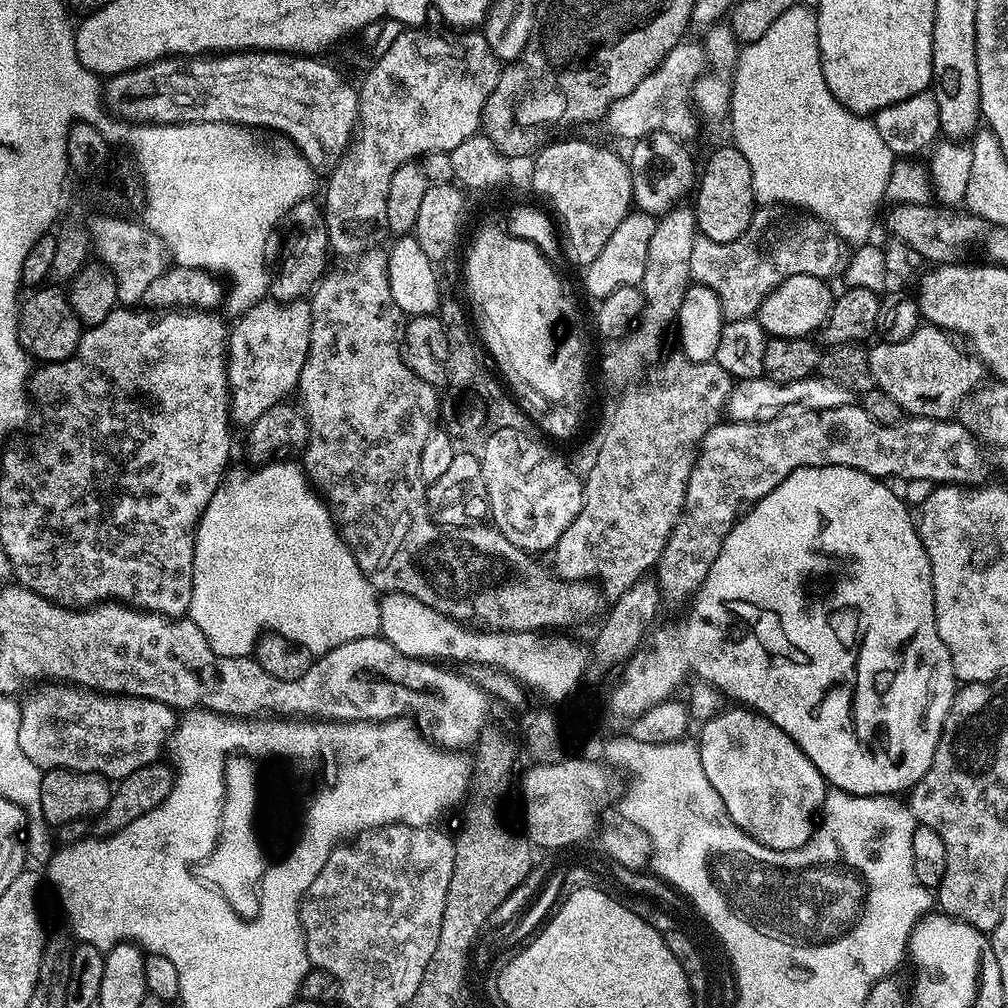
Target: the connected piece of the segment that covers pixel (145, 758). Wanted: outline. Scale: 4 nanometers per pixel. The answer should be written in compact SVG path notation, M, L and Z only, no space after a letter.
M48 686L45 688L48 688L45 692L38 693L37 696L26 702L23 701L20 709L20 725L18 726L18 746L22 746L22 754L26 754L26 758L30 758L30 762L37 764L41 770L65 768L71 772L93 772L95 776L102 776L109 782L119 782L125 780L130 774L134 774L134 770L142 770L142 766L157 763L163 757L160 756L163 752L165 755L178 725L177 709L166 706L157 700L143 700L140 696L114 696L111 694L99 696L87 690L75 690L62 686Z

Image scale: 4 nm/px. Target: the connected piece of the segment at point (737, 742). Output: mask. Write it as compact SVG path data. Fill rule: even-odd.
M743 706L728 707L699 725L698 747L702 770L706 770L710 786L718 790L718 798L722 798L722 806L726 806L728 816L743 832L749 832L759 844L770 850L798 850L798 846L812 837L812 815L815 812L817 815L823 809L825 778L814 766L814 762L806 758L802 749L762 713Z

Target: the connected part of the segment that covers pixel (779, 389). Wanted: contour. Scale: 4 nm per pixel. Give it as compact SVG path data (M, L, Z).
M819 374L807 376L798 382L778 382L777 380L761 378L759 380L739 381L739 383L733 387L732 393L729 396L727 411L730 416L732 414L731 419L733 421L747 422L750 420L769 420L770 418L780 415L782 412L795 409L797 406L801 409L809 408L810 410L826 410L827 408L846 406L847 404L853 403L853 400L854 392L852 389Z

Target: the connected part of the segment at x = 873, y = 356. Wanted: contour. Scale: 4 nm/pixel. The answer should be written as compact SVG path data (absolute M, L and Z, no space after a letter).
M927 322L921 323L920 328L906 338L906 342L876 342L868 348L868 361L876 387L890 394L890 398L894 398L894 402L898 402L909 417L953 419L965 401L981 387L980 379L986 375L984 361L967 347L959 348L955 342L953 333Z

